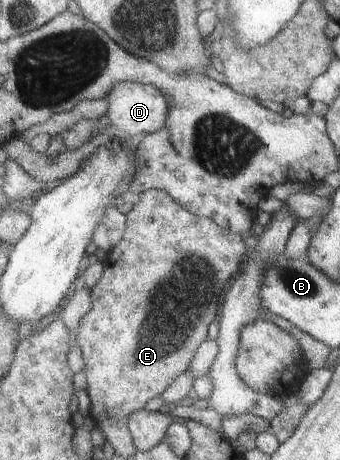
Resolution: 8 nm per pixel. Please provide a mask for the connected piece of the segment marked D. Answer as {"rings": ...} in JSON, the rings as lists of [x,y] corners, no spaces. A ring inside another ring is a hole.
{"rings":[[[122,82],[109,91],[109,110],[107,117],[110,125],[121,129],[123,135],[153,134],[167,126],[169,100],[157,87],[140,82]]]}

